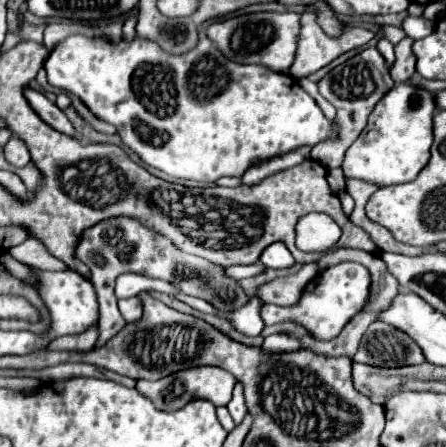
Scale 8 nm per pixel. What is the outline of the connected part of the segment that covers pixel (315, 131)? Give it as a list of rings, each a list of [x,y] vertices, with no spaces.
[[[200,29],[200,43],[184,53],[184,55],[168,55],[164,53],[162,49],[158,49],[158,45],[154,45],[152,41],[144,41],[144,39],[138,39],[134,37],[132,43],[126,43],[126,41],[120,41],[118,45],[112,45],[108,43],[108,39],[102,39],[102,37],[96,37],[96,39],[90,39],[90,37],[84,37],[84,35],[72,35],[68,39],[64,39],[46,59],[44,63],[44,69],[48,73],[48,81],[50,85],[54,87],[60,87],[68,93],[74,93],[78,95],[88,107],[92,113],[96,113],[100,119],[112,123],[116,129],[118,129],[118,135],[122,137],[124,145],[128,145],[134,153],[140,155],[140,159],[150,165],[150,167],[156,167],[164,173],[168,173],[170,177],[178,177],[178,179],[192,179],[192,181],[202,181],[202,183],[214,183],[216,179],[224,177],[224,175],[236,175],[240,177],[252,163],[256,161],[262,161],[262,159],[272,159],[276,155],[282,155],[282,153],[288,153],[300,145],[316,145],[328,137],[332,137],[336,133],[332,121],[328,121],[320,107],[316,105],[316,101],[298,85],[296,79],[292,79],[290,75],[286,73],[276,73],[276,71],[270,71],[270,69],[264,69],[260,65],[238,65],[238,63],[232,63],[228,61],[206,37],[204,29]]]

